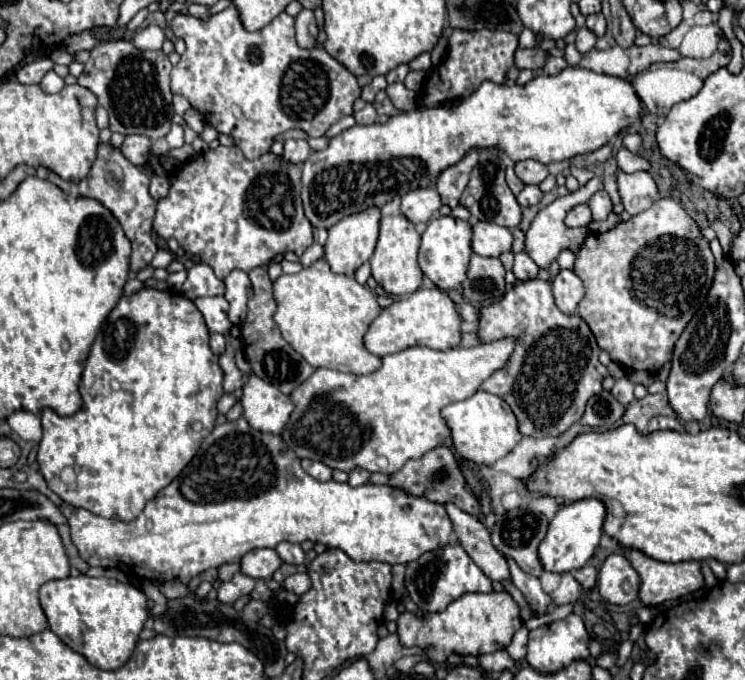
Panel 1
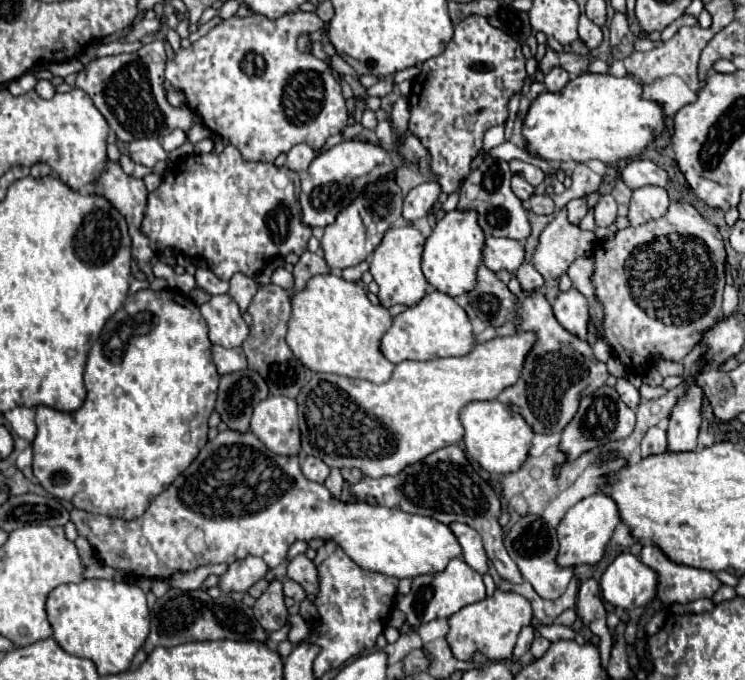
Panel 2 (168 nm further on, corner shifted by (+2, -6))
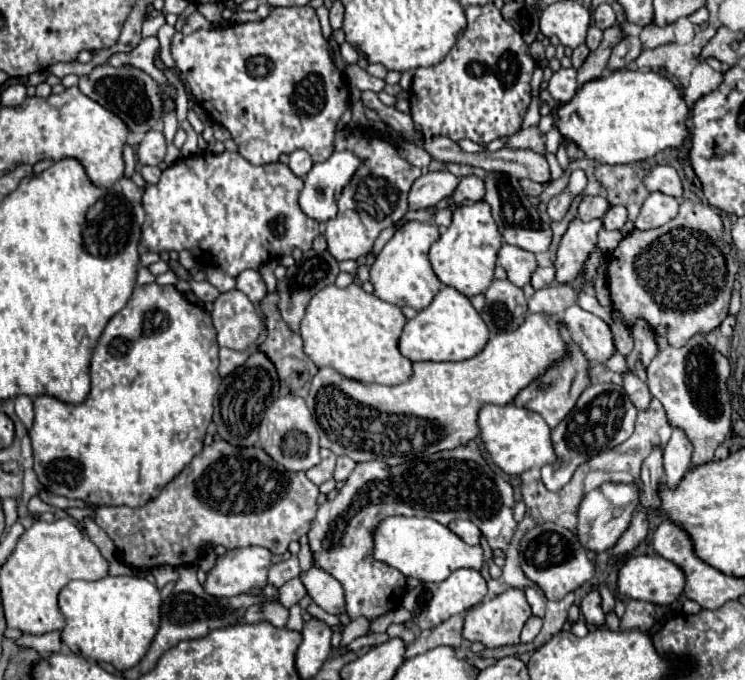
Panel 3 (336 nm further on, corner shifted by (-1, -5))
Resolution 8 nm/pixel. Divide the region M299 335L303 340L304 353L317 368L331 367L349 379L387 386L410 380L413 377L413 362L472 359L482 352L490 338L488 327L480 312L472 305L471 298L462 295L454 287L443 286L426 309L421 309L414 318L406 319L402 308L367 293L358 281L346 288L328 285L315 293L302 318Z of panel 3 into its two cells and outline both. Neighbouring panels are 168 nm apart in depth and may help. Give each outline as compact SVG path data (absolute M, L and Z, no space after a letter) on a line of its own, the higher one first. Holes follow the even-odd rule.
M355 281L346 288L332 284L315 293L302 318L299 335L303 340L304 353L317 368L331 367L349 379L392 386L406 383L413 377L413 361L404 357L399 348L400 336L406 322L402 308L367 293L361 284Z
M443 286L426 309L421 309L414 318L407 319L402 336L400 336L399 348L400 353L413 362L465 361L465 359L472 359L482 352L489 338L488 327L484 323L480 312L472 305L471 298L462 295L454 287Z

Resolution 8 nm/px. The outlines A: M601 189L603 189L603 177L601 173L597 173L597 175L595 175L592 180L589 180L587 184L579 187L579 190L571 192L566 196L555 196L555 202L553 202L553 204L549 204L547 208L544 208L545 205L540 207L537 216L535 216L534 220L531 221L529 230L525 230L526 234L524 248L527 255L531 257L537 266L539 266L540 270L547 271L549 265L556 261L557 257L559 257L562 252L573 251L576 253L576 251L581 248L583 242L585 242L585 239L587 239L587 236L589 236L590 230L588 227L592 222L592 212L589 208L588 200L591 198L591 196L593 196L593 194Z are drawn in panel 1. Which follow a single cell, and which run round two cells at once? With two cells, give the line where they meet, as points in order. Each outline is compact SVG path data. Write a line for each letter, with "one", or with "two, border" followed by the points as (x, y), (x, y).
A: two, border (587, 203), (578, 203), (564, 217), (564, 222), (568, 226), (587, 227)

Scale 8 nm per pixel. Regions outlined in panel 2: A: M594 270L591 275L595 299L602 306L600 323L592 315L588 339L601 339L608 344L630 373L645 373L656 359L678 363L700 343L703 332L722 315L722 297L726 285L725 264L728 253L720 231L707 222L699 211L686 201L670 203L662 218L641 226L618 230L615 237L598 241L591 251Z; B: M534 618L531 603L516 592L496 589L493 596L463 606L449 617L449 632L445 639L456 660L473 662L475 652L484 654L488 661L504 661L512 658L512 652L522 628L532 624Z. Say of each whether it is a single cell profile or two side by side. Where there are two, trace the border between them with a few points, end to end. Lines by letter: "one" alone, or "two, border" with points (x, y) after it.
A: one
B: one

